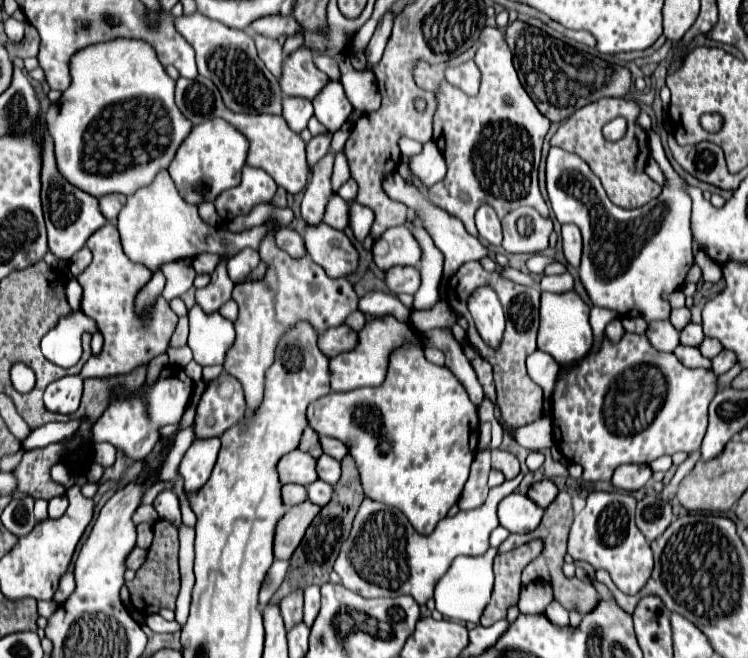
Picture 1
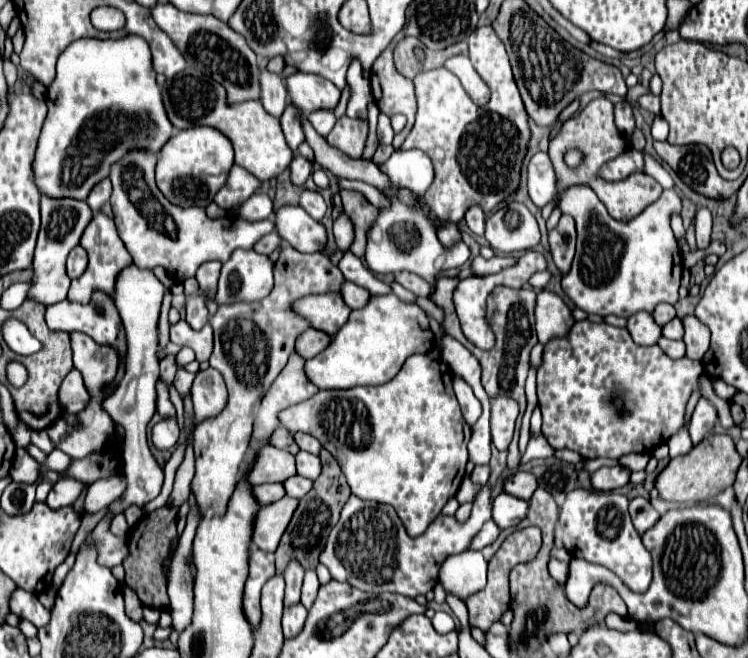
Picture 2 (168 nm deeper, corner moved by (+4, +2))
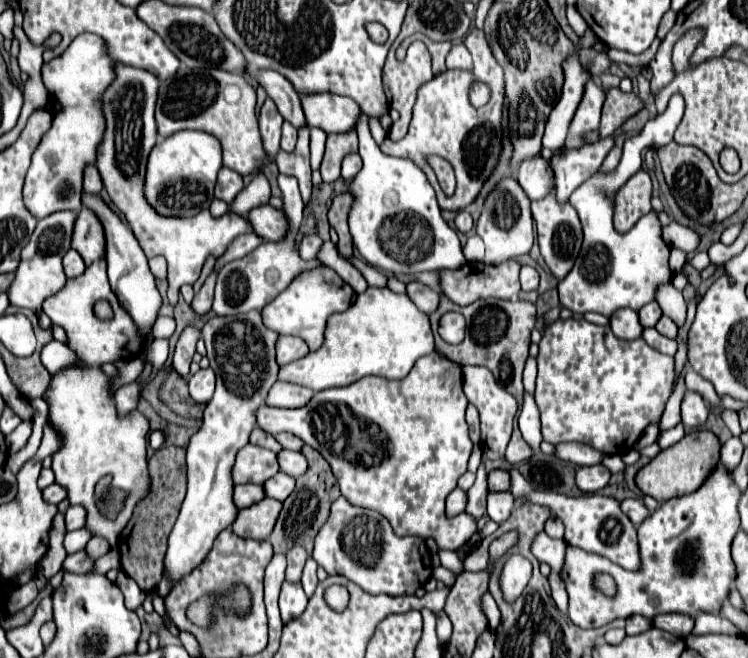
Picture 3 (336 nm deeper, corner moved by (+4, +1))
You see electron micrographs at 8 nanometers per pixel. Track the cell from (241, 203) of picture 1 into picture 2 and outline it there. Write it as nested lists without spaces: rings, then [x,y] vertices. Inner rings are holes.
[[[232,166],[228,182],[214,196],[214,202],[224,210],[236,208],[242,202],[246,202],[260,186],[262,182],[256,176],[252,176],[248,170],[244,170],[242,166]]]

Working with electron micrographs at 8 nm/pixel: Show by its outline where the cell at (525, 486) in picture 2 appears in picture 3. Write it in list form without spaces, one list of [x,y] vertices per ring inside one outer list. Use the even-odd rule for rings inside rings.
[[[494,469],[488,473],[488,489],[490,491],[508,491],[510,475],[504,469]]]

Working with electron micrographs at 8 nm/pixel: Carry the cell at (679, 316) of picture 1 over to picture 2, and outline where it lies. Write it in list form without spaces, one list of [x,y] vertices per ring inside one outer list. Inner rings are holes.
[[[660,304],[660,306],[656,306],[656,310],[652,312],[652,316],[654,316],[654,320],[656,320],[660,326],[664,326],[664,324],[670,322],[672,318],[676,318],[676,308],[674,308],[672,304]]]

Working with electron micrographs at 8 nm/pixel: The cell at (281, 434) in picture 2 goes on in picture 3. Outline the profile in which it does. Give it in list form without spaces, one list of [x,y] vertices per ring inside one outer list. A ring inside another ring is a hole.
[[[256,427],[256,431],[250,433],[250,443],[252,443],[252,445],[260,445],[260,447],[264,447],[264,449],[270,449],[270,451],[274,451],[274,453],[278,453],[278,451],[282,449],[280,445],[276,445],[276,439],[274,439],[270,433],[266,433],[266,431],[258,429],[258,427]]]

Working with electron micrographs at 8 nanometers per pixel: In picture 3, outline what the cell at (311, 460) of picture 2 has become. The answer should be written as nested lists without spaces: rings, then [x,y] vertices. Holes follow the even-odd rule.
[[[280,451],[276,457],[280,471],[290,477],[300,477],[306,471],[306,459],[300,451]]]

